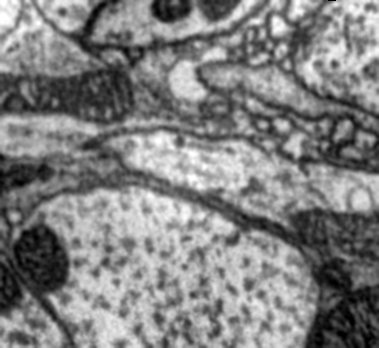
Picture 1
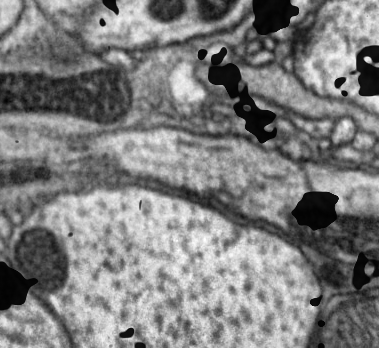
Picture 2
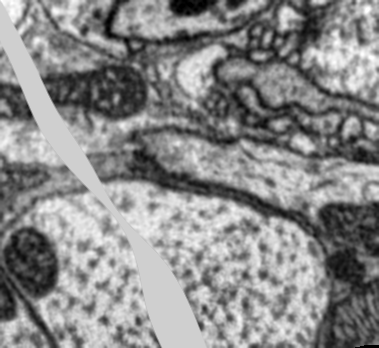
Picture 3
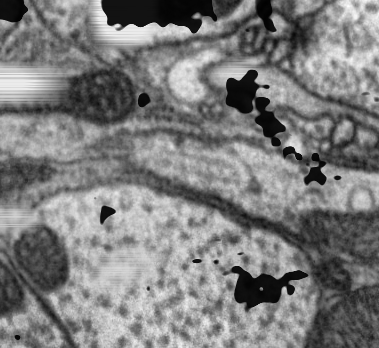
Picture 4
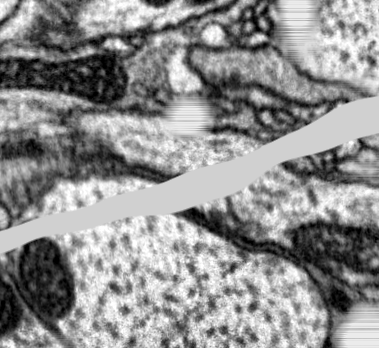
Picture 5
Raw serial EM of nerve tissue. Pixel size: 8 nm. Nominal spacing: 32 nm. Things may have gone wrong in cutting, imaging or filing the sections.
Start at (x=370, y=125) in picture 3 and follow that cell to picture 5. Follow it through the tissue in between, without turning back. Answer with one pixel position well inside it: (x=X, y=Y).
(x=366, y=156)

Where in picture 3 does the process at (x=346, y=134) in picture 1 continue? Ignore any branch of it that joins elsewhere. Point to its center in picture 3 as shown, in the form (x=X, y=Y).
(x=351, y=129)

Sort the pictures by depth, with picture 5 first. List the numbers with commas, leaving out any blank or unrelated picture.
5, 2, 1, 4, 3

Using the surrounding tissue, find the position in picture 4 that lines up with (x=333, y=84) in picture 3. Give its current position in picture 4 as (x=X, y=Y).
(x=324, y=89)

